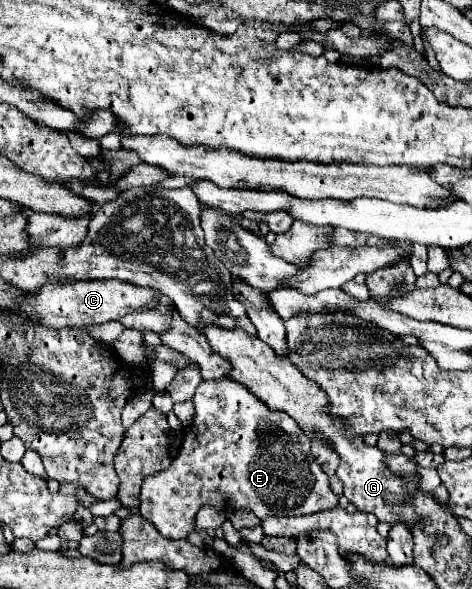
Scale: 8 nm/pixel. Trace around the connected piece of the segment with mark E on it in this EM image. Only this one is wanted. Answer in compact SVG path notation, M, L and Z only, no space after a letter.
M229 378L203 380L197 386L193 404L193 436L183 440L183 448L187 446L187 452L179 452L167 470L147 476L141 486L139 512L153 522L165 538L185 538L195 528L195 512L201 506L213 506L217 510L245 508L261 520L269 516L305 516L337 506L339 498L331 492L327 474L319 468L311 454L311 440L293 418L283 412L269 410L243 384Z

